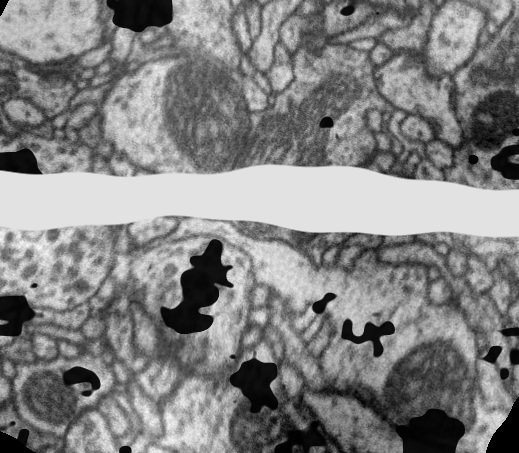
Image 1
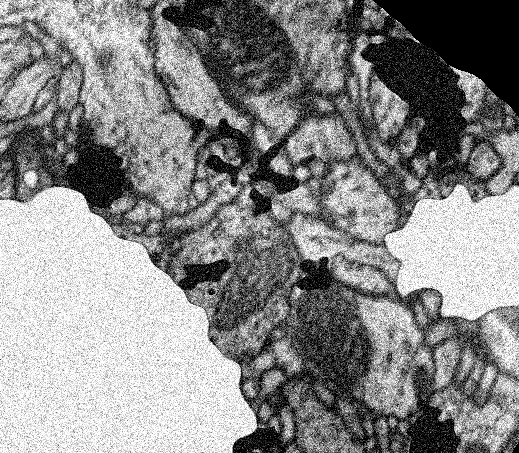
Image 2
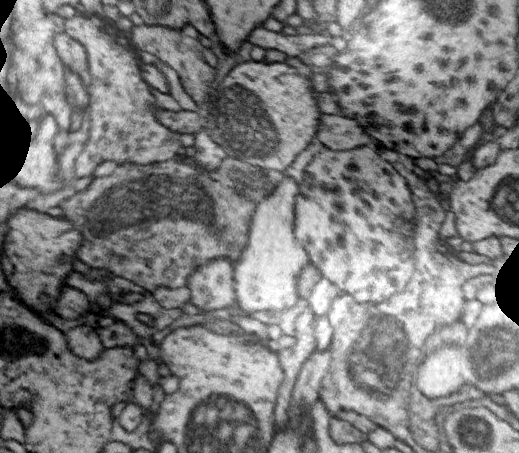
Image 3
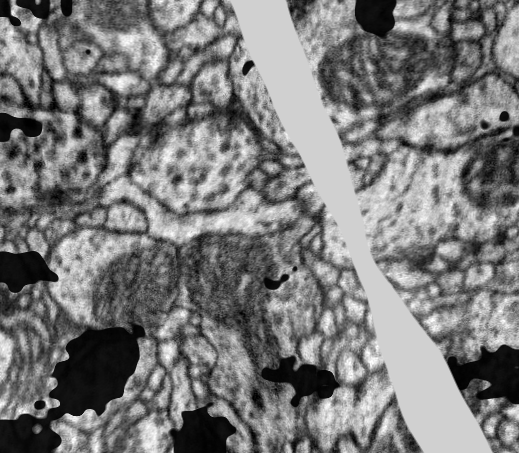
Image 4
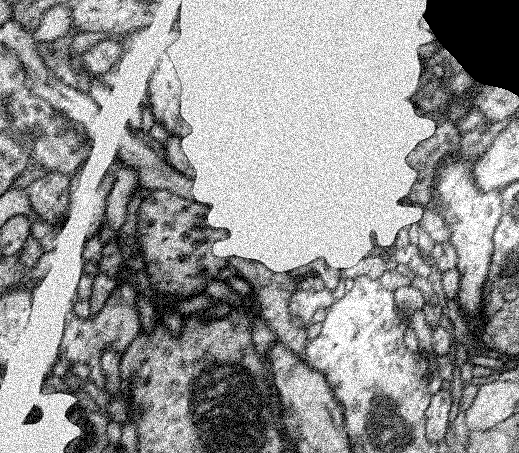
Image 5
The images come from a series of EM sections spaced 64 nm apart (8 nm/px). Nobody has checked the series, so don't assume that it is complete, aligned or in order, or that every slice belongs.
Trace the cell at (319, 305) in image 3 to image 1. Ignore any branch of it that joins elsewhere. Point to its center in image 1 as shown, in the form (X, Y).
(262, 318)

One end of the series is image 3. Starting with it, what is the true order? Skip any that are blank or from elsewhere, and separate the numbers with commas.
3, 1, 4, 5, 2

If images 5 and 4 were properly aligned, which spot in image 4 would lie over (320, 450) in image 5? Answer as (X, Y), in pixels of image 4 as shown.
(476, 106)

